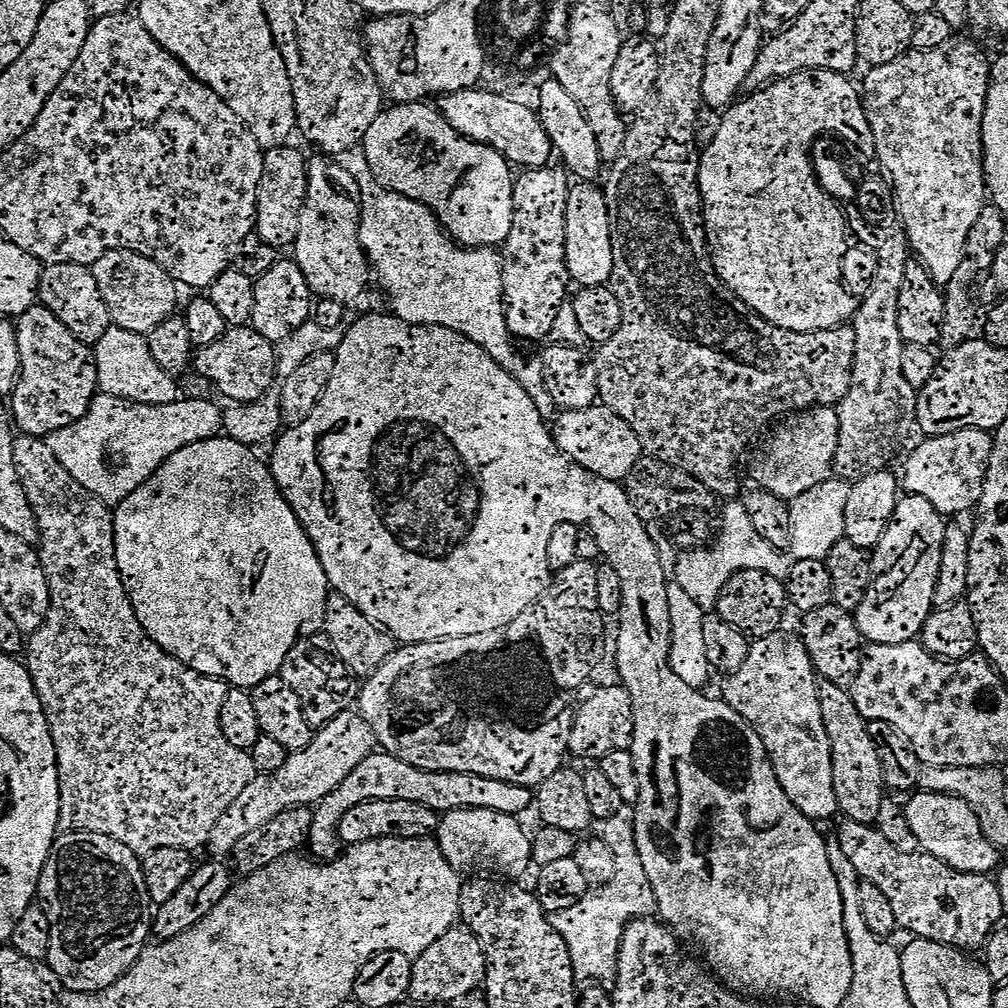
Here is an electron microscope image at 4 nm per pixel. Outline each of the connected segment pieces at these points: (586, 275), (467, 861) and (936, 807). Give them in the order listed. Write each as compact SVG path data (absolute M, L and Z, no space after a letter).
M576 182L568 189L566 198L566 266L569 277L577 285L598 288L612 279L612 239L610 214L603 187L595 183Z
M459 808L456 812L449 812L439 821L438 824L438 843L440 845L440 852L446 858L446 862L452 868L455 868L457 873L460 874L508 874L504 872L512 872L517 868L518 871L524 872L527 868L530 868L532 864L532 840L530 836L520 829L521 821L515 816L507 816L501 812L495 812L494 810L486 810L485 808Z
M920 790L909 795L907 800L908 804L903 805L904 814L910 830L914 832L917 845L923 851L959 872L980 875L992 873L1002 854L999 848L986 838L973 805L962 797L948 795L942 791Z

